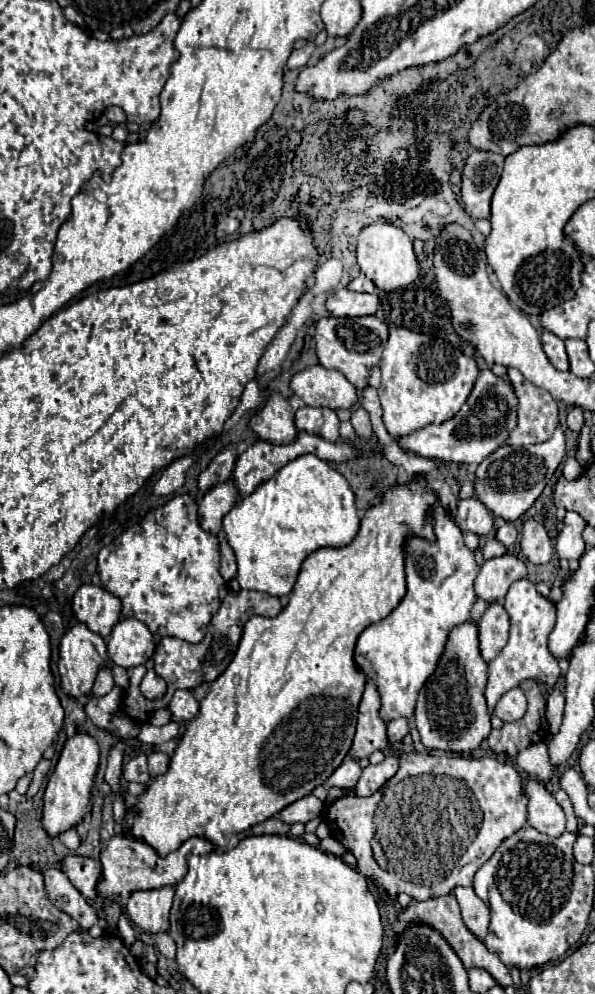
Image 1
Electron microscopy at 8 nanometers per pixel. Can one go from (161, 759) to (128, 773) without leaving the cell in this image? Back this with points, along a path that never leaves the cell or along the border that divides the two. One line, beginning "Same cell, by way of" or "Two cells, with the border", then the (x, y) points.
Two cells, with the border (147, 753), (148, 768), (152, 777)

